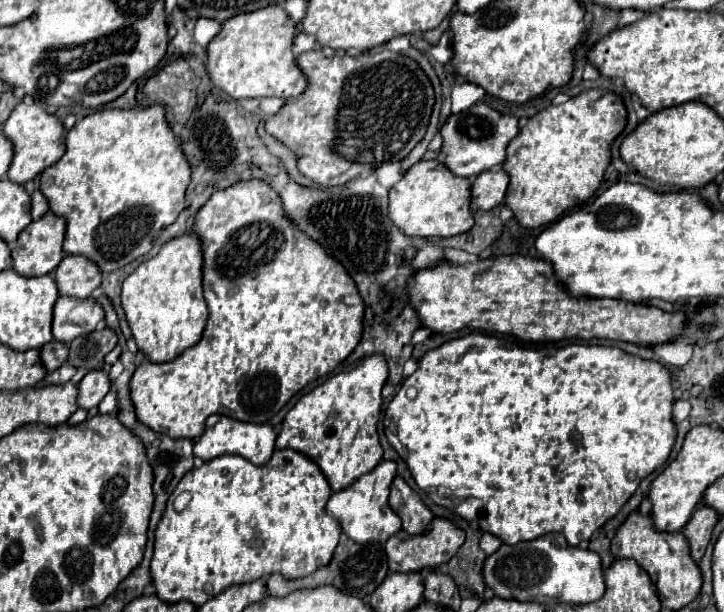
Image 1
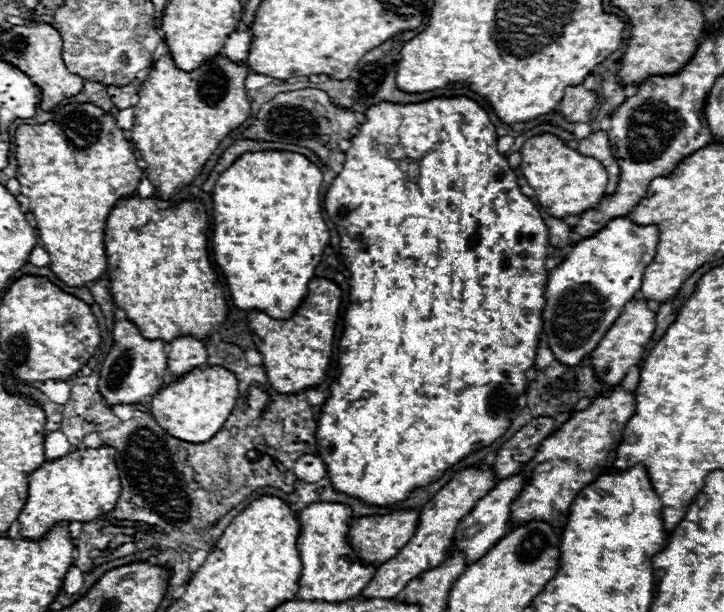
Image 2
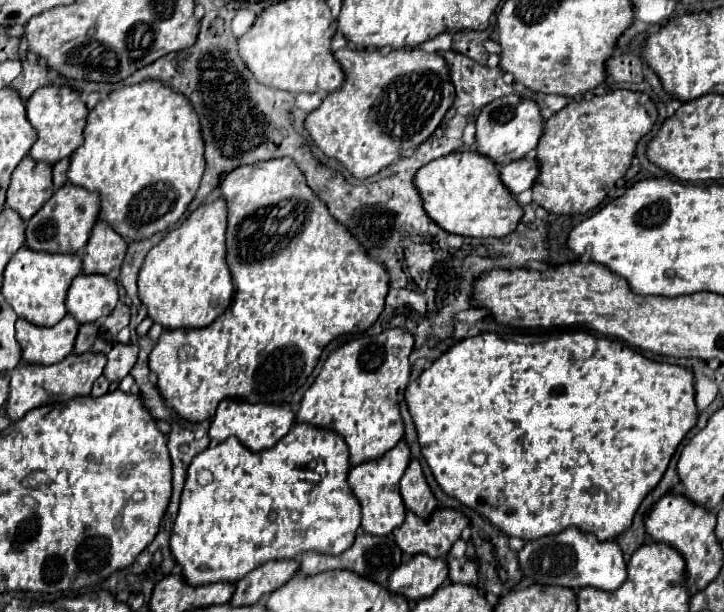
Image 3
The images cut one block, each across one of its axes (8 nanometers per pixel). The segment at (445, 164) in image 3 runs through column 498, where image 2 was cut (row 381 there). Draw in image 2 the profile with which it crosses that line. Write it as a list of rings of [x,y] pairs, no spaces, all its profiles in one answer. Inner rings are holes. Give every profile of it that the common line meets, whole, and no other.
[[[202,366],[184,378],[166,384],[150,402],[154,420],[174,438],[200,444],[210,440],[228,420],[238,400],[238,380],[232,372],[220,366]]]

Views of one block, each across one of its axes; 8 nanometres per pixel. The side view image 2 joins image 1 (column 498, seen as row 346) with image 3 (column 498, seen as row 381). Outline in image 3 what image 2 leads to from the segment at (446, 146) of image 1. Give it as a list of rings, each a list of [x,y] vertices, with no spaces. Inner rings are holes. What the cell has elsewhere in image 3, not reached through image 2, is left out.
[[[510,94],[486,104],[480,110],[476,128],[476,150],[478,154],[490,158],[494,164],[508,164],[512,160],[524,158],[530,150],[534,150],[540,134],[542,134],[542,116],[538,104],[534,100]]]

